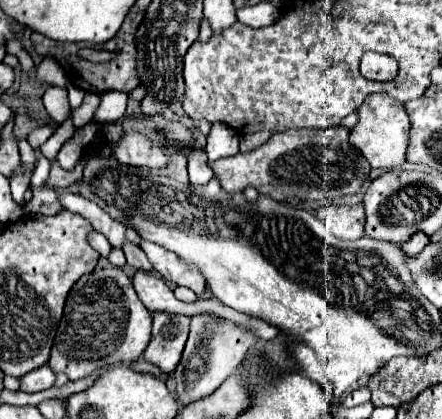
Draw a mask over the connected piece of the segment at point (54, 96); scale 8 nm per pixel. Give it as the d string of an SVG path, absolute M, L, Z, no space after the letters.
M49 87L43 95L45 111L51 119L61 119L69 115L69 101L67 101L67 89L63 87Z

